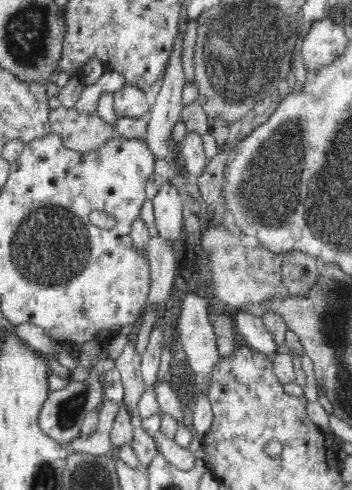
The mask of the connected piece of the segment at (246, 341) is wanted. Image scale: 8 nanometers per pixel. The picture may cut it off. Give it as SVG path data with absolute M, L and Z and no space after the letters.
M235 312L232 315L235 332L241 343L268 356L278 354L274 337L265 328L260 316L254 316L248 312Z

